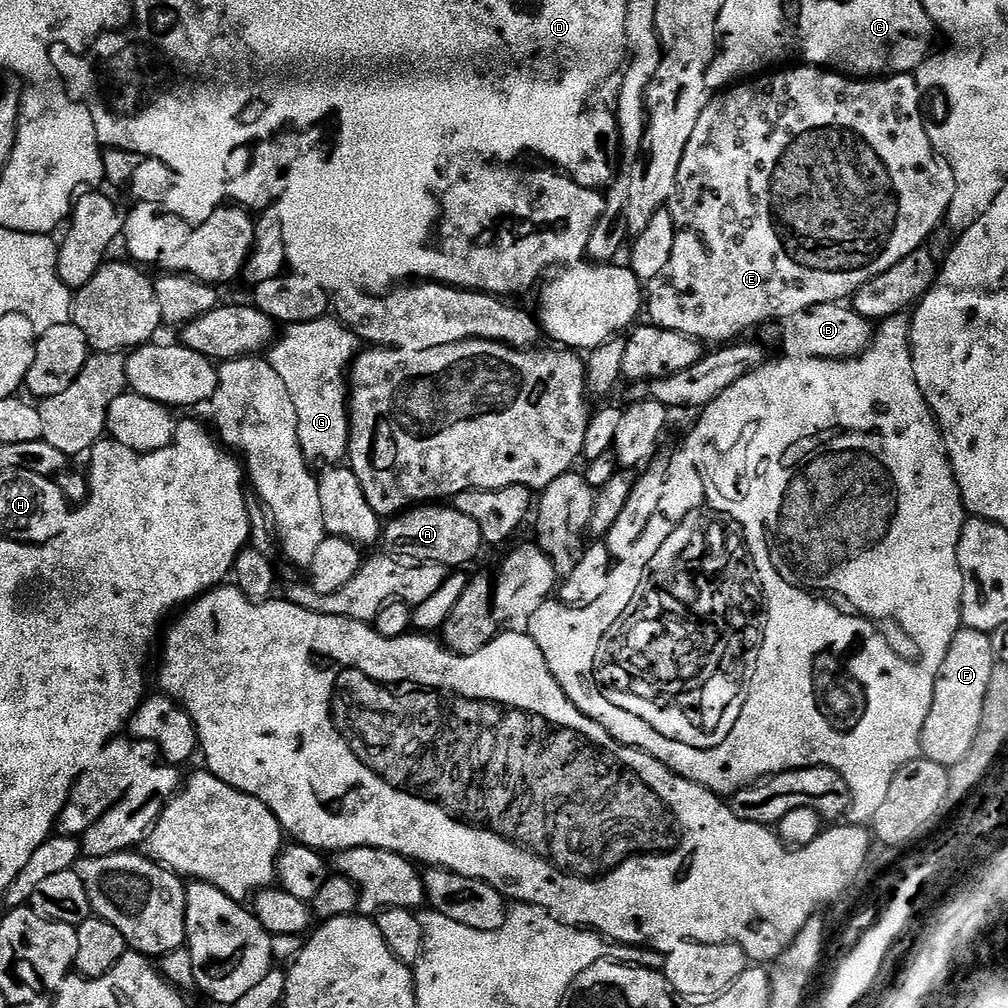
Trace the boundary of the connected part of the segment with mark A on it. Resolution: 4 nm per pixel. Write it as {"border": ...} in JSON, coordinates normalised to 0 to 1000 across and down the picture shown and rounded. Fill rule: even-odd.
{"border":[[[426,498],[420,502],[410,502],[386,515],[379,524],[379,540],[386,549],[409,558],[426,556],[432,560],[449,562],[464,560],[476,544],[481,543],[474,518],[462,514],[451,502],[441,502],[437,498]]]}

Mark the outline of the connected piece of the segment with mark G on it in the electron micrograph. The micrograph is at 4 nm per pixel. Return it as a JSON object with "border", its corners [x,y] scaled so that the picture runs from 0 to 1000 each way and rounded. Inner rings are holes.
{"border":[[[324,312],[313,318],[285,322],[265,346],[266,361],[284,379],[296,407],[296,438],[307,457],[337,458],[345,451],[347,381],[343,374],[358,345],[358,337]]]}

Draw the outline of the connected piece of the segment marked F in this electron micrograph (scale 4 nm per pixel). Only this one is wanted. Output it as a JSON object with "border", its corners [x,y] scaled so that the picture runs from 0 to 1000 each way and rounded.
{"border":[[[953,622],[938,645],[938,657],[927,681],[927,696],[923,708],[919,708],[919,720],[913,729],[913,750],[923,756],[931,756],[943,764],[966,740],[966,732],[974,716],[974,700],[978,696],[978,685],[982,685],[982,673],[990,656],[984,644],[984,632],[979,627]]]}

